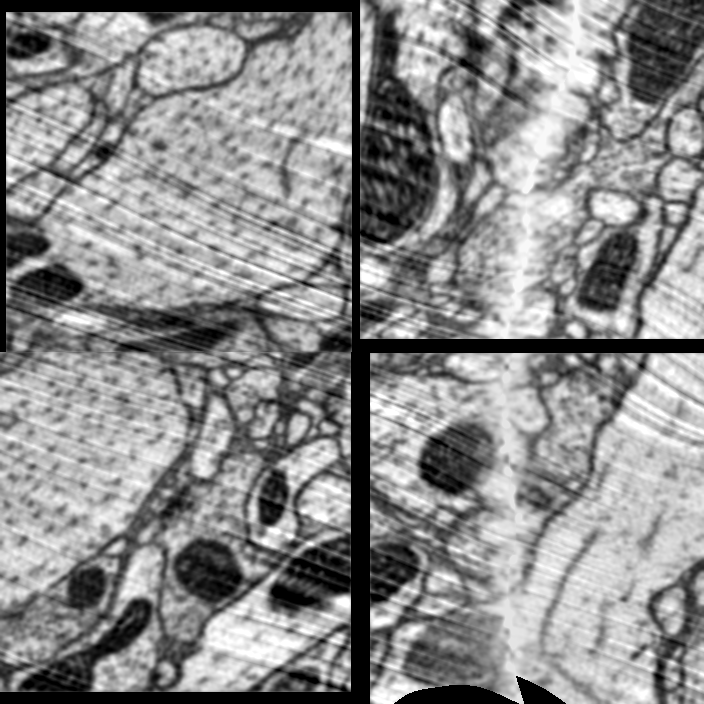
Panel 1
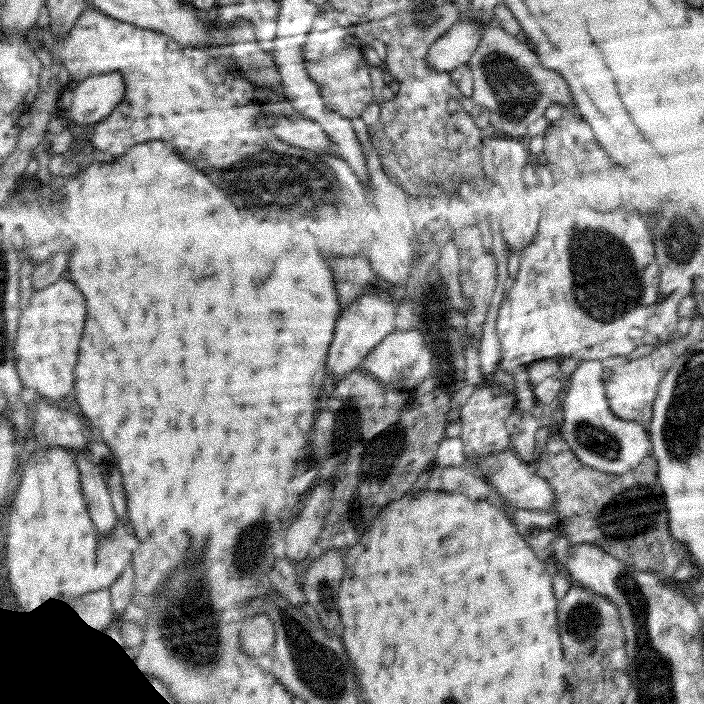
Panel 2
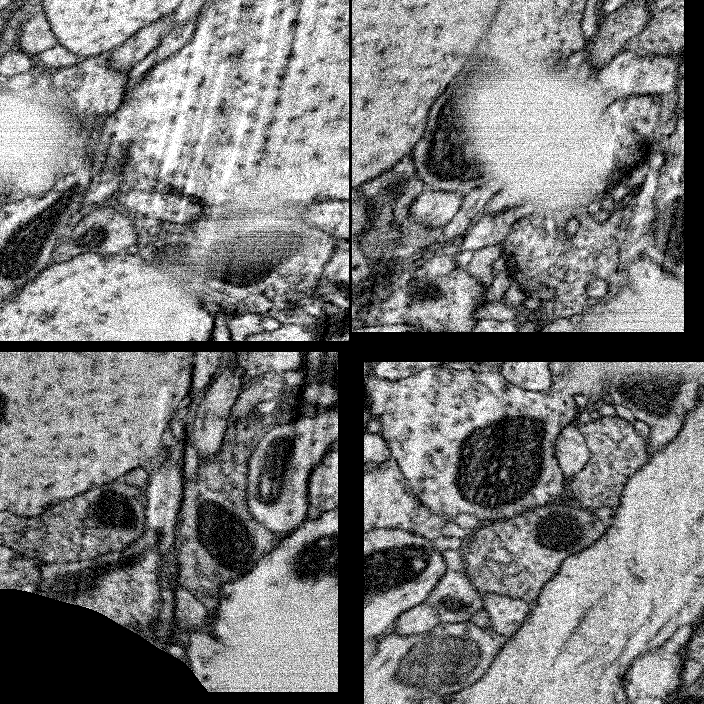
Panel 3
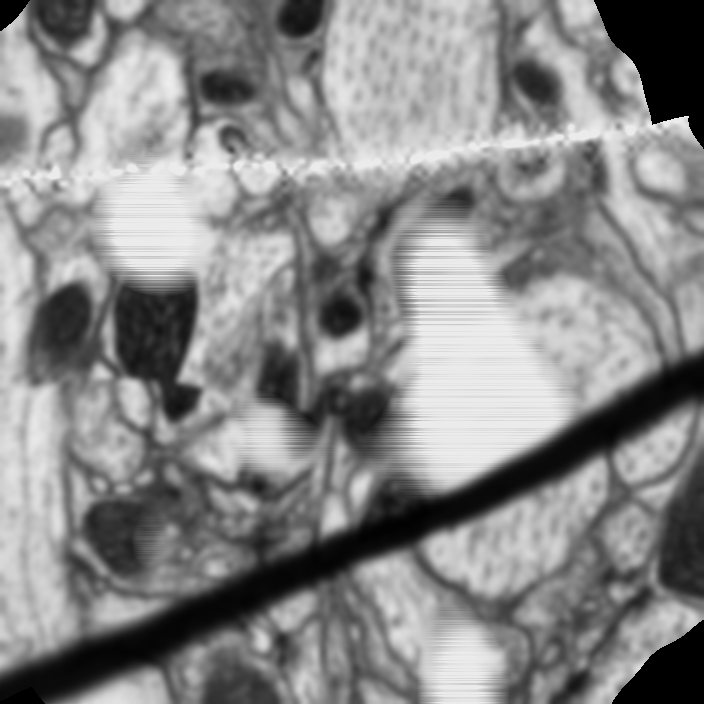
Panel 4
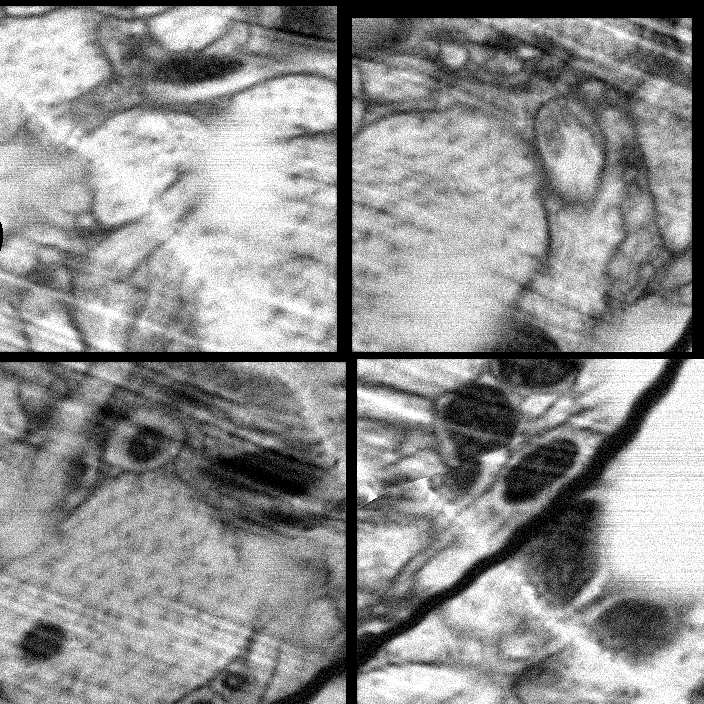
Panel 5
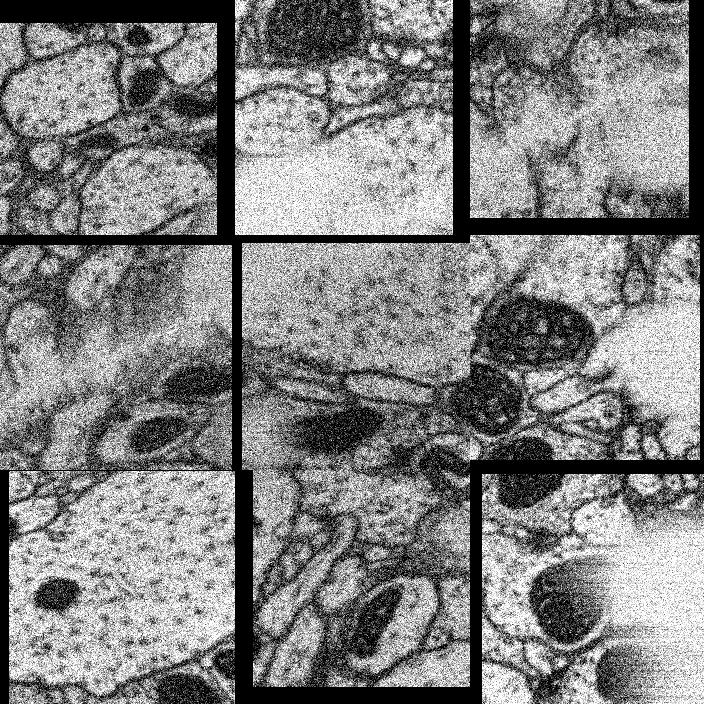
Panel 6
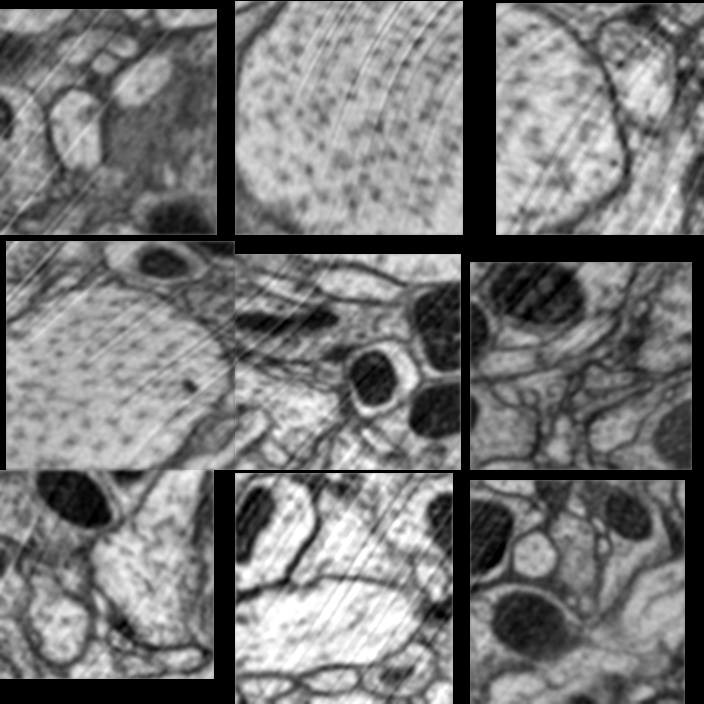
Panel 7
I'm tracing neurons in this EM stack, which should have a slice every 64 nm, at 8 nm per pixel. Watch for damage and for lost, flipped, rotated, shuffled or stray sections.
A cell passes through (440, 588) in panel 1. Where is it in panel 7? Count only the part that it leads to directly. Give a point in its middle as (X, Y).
(412, 670)

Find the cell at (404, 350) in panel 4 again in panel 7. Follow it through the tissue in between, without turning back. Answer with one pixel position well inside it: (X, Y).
(337, 282)

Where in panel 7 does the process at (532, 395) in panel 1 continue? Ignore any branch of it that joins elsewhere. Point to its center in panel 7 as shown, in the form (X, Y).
(535, 557)

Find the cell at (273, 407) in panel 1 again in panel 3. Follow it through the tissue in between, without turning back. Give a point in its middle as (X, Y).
(268, 386)

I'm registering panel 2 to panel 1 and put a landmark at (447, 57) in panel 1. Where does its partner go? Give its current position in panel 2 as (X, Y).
(243, 110)

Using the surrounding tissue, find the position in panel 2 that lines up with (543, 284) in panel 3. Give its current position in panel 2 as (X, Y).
(446, 157)

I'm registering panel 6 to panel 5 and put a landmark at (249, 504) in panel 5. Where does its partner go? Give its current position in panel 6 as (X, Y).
(304, 463)

